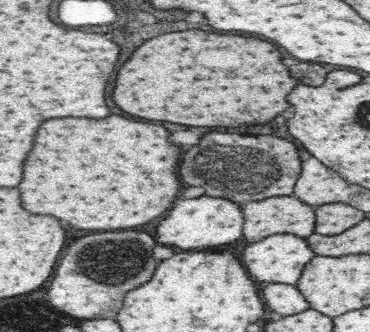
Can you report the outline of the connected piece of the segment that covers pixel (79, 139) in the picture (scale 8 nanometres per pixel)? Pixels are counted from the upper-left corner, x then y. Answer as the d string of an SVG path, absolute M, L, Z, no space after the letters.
M108 116L102 120L92 120L92 118L58 118L58 120L46 120L34 138L34 148L26 158L24 164L24 178L22 184L18 186L22 192L22 206L32 212L32 214L50 214L56 216L60 220L66 220L70 226L74 226L76 230L128 230L134 226L144 226L148 222L152 222L154 218L166 214L172 206L174 200L180 198L180 180L178 180L178 164L180 164L180 148L174 146L170 140L170 132L164 126L156 126L156 124L146 124L146 122L134 122L122 116Z

